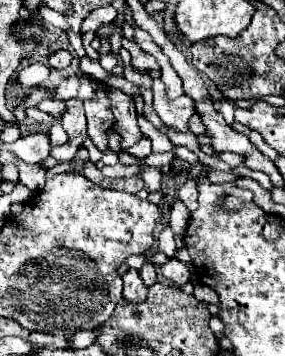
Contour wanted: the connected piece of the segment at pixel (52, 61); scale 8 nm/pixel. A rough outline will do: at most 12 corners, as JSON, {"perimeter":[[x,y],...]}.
{"perimeter":[[57,50],[49,56],[51,68],[67,68],[73,60],[69,50]]}

